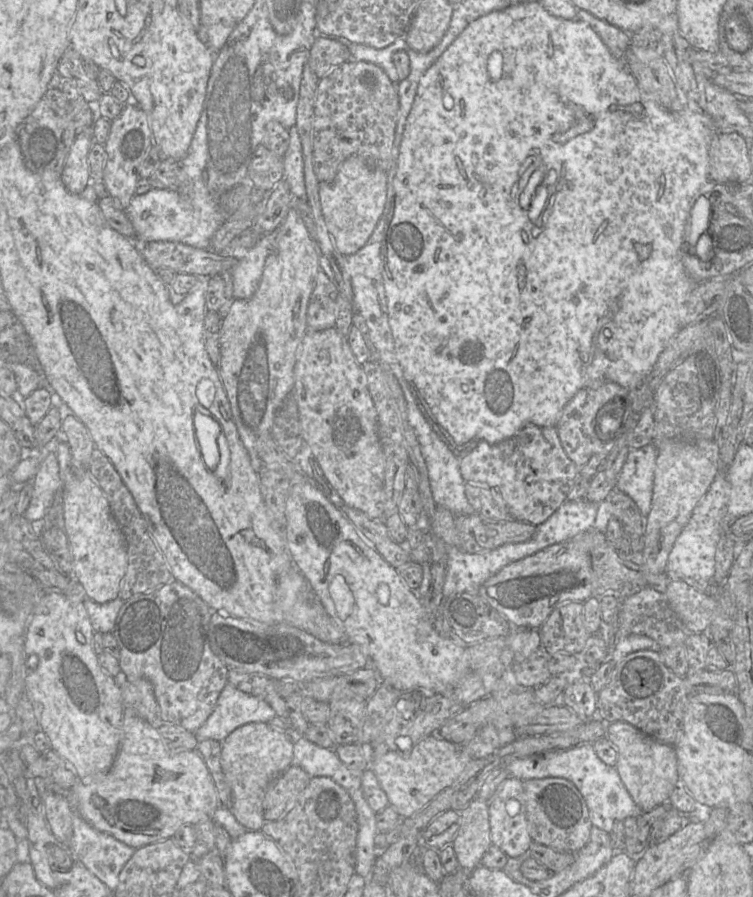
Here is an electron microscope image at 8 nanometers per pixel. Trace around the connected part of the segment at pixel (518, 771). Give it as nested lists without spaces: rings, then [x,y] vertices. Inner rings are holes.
[[[585,743],[565,750],[551,750],[517,758],[504,767],[509,776],[521,781],[549,777],[569,780],[584,798],[591,824],[607,833],[611,831],[614,822],[624,821],[627,817],[638,818],[643,814],[625,788],[615,766],[606,765],[595,753],[593,744]]]

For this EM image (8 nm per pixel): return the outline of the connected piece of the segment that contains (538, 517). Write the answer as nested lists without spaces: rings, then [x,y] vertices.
[[[527,425],[514,436],[496,444],[481,440],[460,461],[460,473],[465,482],[498,491],[512,519],[528,522],[534,526],[546,521],[567,500],[574,480],[579,475],[579,468],[581,467],[578,467],[563,449],[556,427],[535,425]]]

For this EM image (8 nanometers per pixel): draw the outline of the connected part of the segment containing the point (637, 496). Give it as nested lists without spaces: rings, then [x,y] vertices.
[[[654,443],[631,449],[617,477],[616,489],[634,500],[644,518],[652,506],[657,457],[658,448]]]

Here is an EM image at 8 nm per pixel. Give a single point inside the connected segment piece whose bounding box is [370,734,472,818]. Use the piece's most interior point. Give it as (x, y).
(410, 782)

